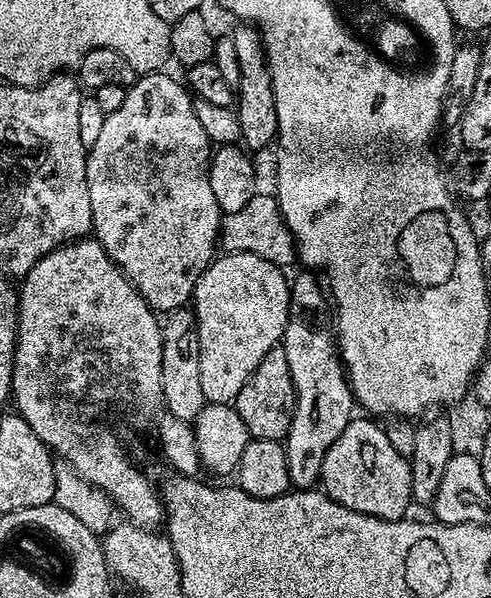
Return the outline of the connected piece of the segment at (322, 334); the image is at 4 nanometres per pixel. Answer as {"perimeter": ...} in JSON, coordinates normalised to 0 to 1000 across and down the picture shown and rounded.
{"perimeter":[[[623,458],[631,462],[607,462],[597,463],[595,473],[591,475],[591,530],[582,540],[582,550],[574,560],[570,570],[570,580],[578,599],[587,599],[587,619],[595,625],[595,645],[599,647],[599,691],[595,692],[595,706],[591,707],[591,717],[582,727],[578,737],[578,747],[582,753],[582,764],[587,766],[587,799],[591,801],[593,811],[607,819],[631,819],[650,808],[652,798],[656,794],[656,774],[660,773],[660,759],[668,759],[668,746],[676,746],[676,739],[684,739],[684,732],[701,722],[701,712],[709,712],[709,706],[717,701],[723,701],[725,689],[725,671],[721,666],[721,656],[713,649],[713,637],[705,632],[705,622],[701,610],[697,607],[697,599],[688,585],[684,574],[684,555],[676,547],[676,528],[664,523],[664,508],[668,515],[668,495],[660,487],[658,477],[652,473],[650,463],[640,458]]]}

